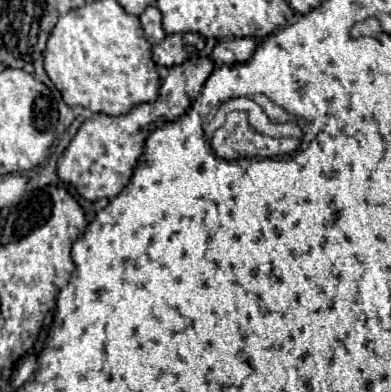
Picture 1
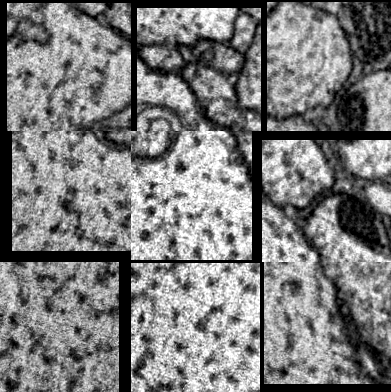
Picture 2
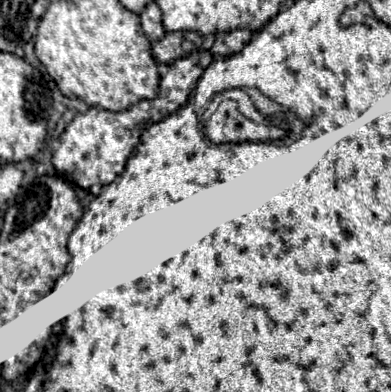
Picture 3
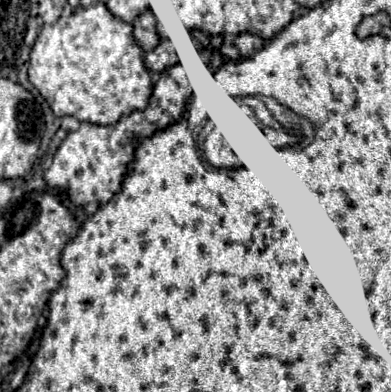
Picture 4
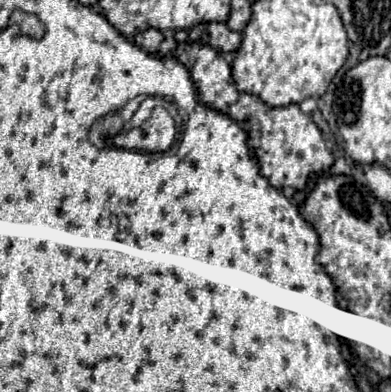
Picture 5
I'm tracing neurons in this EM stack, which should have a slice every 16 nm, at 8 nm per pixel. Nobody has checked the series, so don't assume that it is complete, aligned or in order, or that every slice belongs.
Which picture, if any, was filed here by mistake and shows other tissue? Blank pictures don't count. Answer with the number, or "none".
none

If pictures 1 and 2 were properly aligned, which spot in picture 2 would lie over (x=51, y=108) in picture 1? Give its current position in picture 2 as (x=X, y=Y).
(x=345, y=110)

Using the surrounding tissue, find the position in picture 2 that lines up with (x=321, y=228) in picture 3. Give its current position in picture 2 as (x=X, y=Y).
(x=91, y=201)

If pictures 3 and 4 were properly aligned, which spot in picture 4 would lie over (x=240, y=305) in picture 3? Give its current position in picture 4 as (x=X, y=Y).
(x=223, y=300)

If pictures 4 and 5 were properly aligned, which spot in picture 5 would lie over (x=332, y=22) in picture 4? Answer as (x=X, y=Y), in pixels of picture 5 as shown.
(x=67, y=20)

